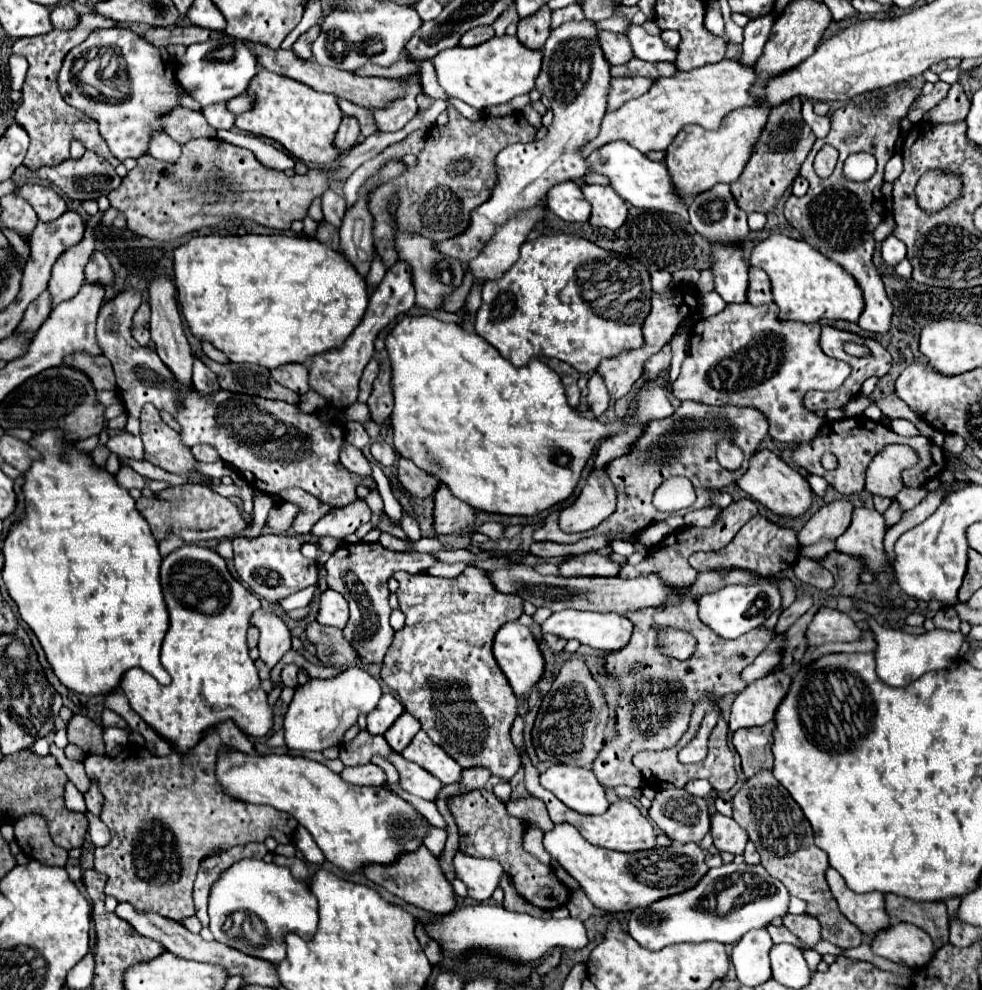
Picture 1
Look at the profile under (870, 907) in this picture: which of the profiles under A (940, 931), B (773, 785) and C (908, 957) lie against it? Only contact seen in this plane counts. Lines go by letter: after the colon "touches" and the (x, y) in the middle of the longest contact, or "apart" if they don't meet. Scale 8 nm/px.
A: touches (885, 911)
B: touches (838, 905)
C: touches (880, 930)

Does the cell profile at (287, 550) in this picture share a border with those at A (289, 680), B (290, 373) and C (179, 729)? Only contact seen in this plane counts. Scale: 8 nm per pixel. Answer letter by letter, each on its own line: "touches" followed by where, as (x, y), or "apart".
A: apart
B: apart
C: touches (250, 590)

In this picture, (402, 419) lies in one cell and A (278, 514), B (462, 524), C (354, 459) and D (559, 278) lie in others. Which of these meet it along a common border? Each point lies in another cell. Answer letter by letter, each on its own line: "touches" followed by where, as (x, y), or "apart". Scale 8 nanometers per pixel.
A: apart
B: touches (458, 497)
C: apart
D: touches (502, 355)

